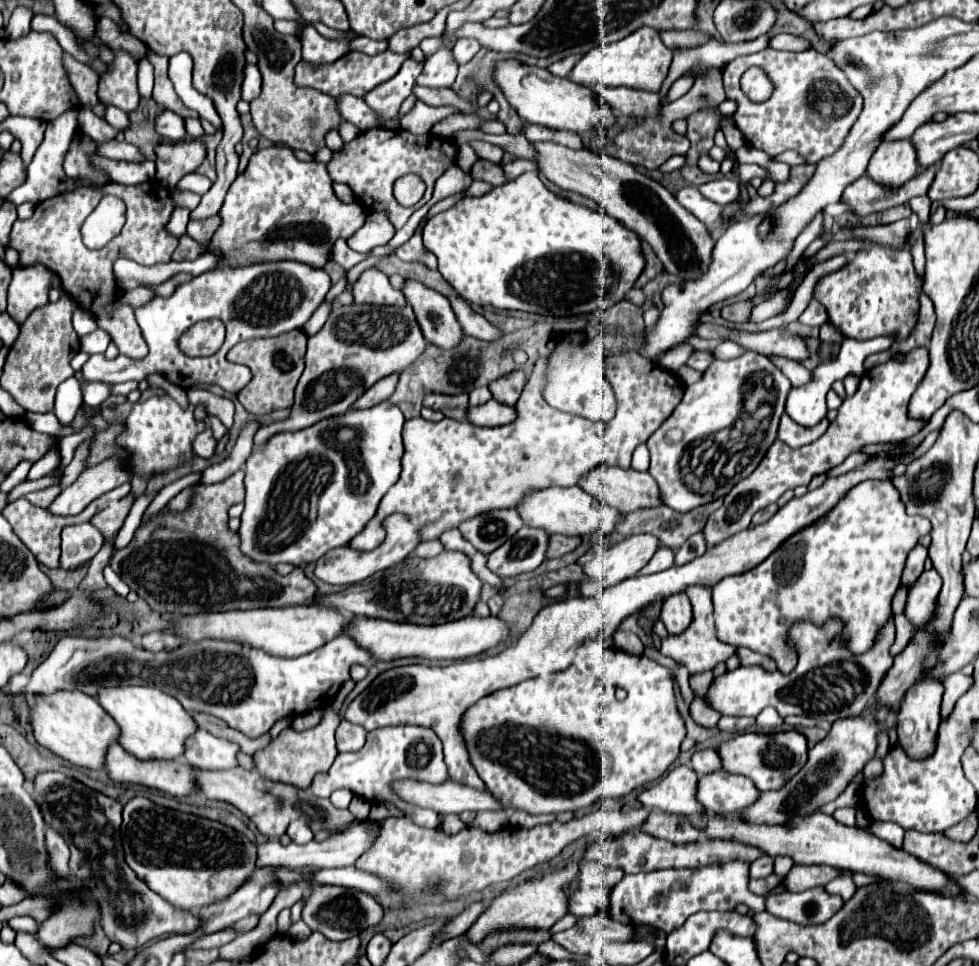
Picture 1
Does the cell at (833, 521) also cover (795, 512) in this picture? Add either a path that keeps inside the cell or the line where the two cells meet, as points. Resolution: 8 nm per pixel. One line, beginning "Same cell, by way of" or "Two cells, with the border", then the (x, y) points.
Two cells, with the border (795, 534), (802, 530), (802, 528), (809, 526), (812, 522), (819, 520), (824, 514), (827, 514), (840, 501), (840, 498), (845, 496)

